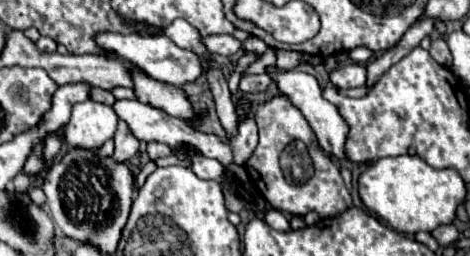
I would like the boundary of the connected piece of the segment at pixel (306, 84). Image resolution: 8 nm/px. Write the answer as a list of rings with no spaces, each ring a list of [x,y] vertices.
[[[275,67],[269,69],[269,75],[271,75],[271,79],[277,81],[279,91],[281,91],[283,95],[287,95],[287,97],[291,99],[291,103],[303,113],[303,117],[307,119],[309,127],[313,129],[313,133],[315,133],[315,137],[317,137],[321,149],[323,149],[329,157],[335,157],[335,159],[339,159],[339,161],[347,159],[347,155],[345,155],[345,143],[347,143],[347,135],[349,135],[349,125],[347,125],[347,121],[341,117],[341,113],[337,111],[337,107],[323,99],[321,87],[319,87],[317,79],[315,79],[313,75],[309,75],[309,73],[301,73],[301,71],[279,71],[279,69],[275,69]]]

